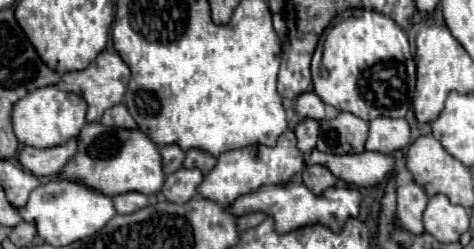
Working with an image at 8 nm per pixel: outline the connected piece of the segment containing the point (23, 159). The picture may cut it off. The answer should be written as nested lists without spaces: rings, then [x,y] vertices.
[[[70,139],[68,143],[48,147],[48,149],[36,149],[36,147],[22,147],[18,153],[20,165],[30,171],[36,177],[52,177],[56,175],[64,163],[76,153],[76,139]]]

